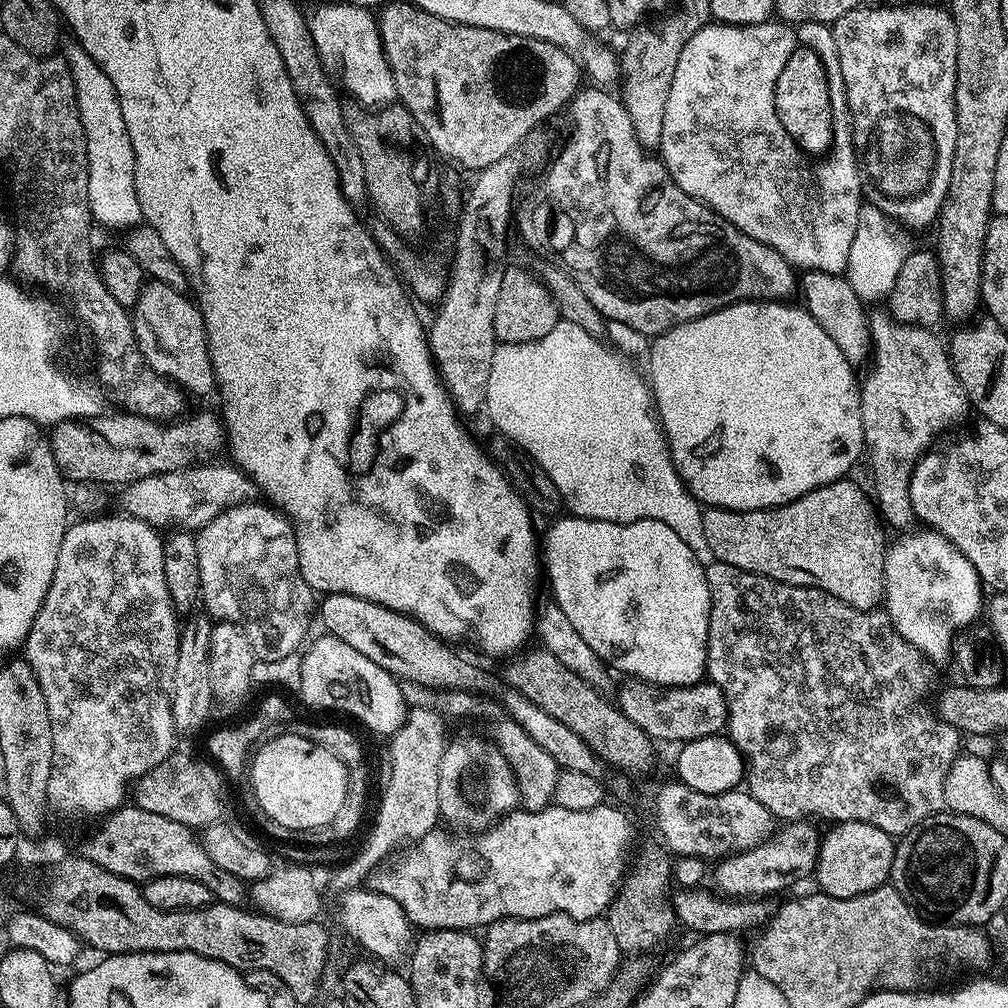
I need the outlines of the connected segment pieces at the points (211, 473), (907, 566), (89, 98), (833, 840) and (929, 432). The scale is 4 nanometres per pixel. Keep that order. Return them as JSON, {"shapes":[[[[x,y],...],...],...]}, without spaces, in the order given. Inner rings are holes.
{"shapes":[[[[204,462],[199,466],[184,468],[180,472],[167,472],[150,478],[142,478],[138,482],[127,485],[124,492],[123,511],[127,515],[144,520],[157,530],[172,530],[179,526],[184,530],[199,530],[205,528],[218,514],[222,514],[227,508],[233,508],[239,504],[255,501],[258,496],[256,483],[252,481],[239,467],[228,464],[216,464],[220,462]]],[[[920,531],[924,532],[908,532],[887,545],[882,608],[900,637],[935,662],[948,655],[949,659],[958,633],[971,629],[979,616],[981,619],[986,595],[978,570],[941,532]]],[[[69,43],[68,49],[62,52],[68,61],[68,69],[72,72],[76,87],[78,114],[82,118],[82,130],[86,138],[86,154],[88,155],[88,209],[97,225],[105,224],[108,228],[131,229],[141,223],[142,217],[138,206],[138,194],[134,190],[134,146],[130,142],[130,134],[126,130],[126,121],[122,119],[122,106],[118,94],[114,90],[114,82],[106,78],[106,70],[86,54],[81,44]]],[[[842,820],[831,825],[827,833],[823,833],[820,841],[820,852],[816,855],[814,880],[817,880],[819,891],[825,896],[834,898],[854,898],[858,894],[866,894],[875,888],[885,887],[892,875],[892,863],[896,853],[897,841],[886,830],[878,830],[878,826],[870,826],[870,822]]],[[[880,310],[869,315],[868,330],[872,335],[871,360],[860,384],[860,409],[866,460],[868,456],[872,463],[876,487],[874,500],[877,505],[892,500],[898,511],[908,514],[912,512],[908,489],[912,468],[937,443],[936,436],[942,435],[944,428],[967,418],[968,395],[952,369],[945,341],[940,341],[931,327],[903,324],[887,310]]]]}

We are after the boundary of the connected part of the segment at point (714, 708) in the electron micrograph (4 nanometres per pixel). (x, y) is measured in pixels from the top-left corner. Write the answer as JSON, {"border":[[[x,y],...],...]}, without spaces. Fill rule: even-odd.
{"border":[[[628,678],[625,681],[620,688],[618,707],[627,720],[634,722],[634,726],[638,726],[647,736],[651,736],[653,741],[687,742],[715,736],[725,731],[728,707],[726,698],[717,684],[701,682],[679,686],[657,686],[635,678]]]}

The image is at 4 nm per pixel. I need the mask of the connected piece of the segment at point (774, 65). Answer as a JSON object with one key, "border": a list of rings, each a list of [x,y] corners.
{"border":[[[709,22],[694,34],[682,46],[682,54],[678,58],[678,66],[674,70],[674,82],[670,82],[670,98],[666,98],[666,118],[662,118],[662,138],[658,155],[668,167],[668,173],[674,178],[690,198],[702,201],[707,208],[712,209],[726,222],[730,222],[742,234],[770,246],[782,258],[786,258],[788,263],[800,270],[813,268],[822,270],[830,274],[844,274],[848,271],[848,259],[850,258],[850,246],[854,242],[854,230],[858,230],[858,218],[860,217],[860,206],[862,203],[862,193],[860,191],[860,166],[856,159],[856,148],[852,145],[852,121],[848,114],[848,99],[844,93],[844,83],[839,70],[833,71],[830,76],[830,87],[832,90],[832,147],[826,158],[820,158],[815,164],[813,157],[805,153],[803,148],[796,145],[796,140],[790,134],[786,134],[786,126],[778,118],[778,110],[774,102],[774,94],[778,86],[778,74],[786,66],[786,58],[798,46],[796,40],[797,29],[783,22],[767,22],[752,25],[734,25]]]}

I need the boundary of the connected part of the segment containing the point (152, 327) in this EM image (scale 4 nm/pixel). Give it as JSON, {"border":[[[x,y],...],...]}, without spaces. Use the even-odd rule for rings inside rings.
{"border":[[[149,279],[135,308],[131,309],[132,329],[142,358],[158,375],[172,381],[176,387],[183,388],[185,393],[204,396],[216,388],[216,375],[210,362],[200,309],[191,299],[188,301],[184,298],[170,286]]]}

